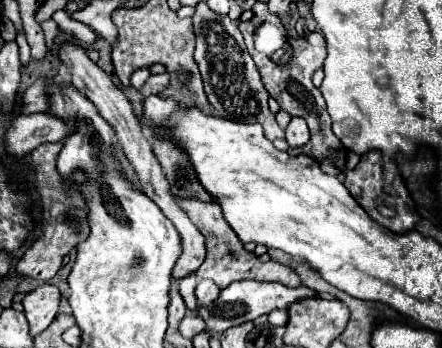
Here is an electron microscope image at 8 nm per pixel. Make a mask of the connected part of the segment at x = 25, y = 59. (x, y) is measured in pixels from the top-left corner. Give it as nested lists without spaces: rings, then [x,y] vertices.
[[[18,34],[16,42],[18,42],[18,46],[20,46],[20,64],[22,64],[22,68],[26,68],[26,66],[30,64],[30,46],[28,46],[24,34]]]

